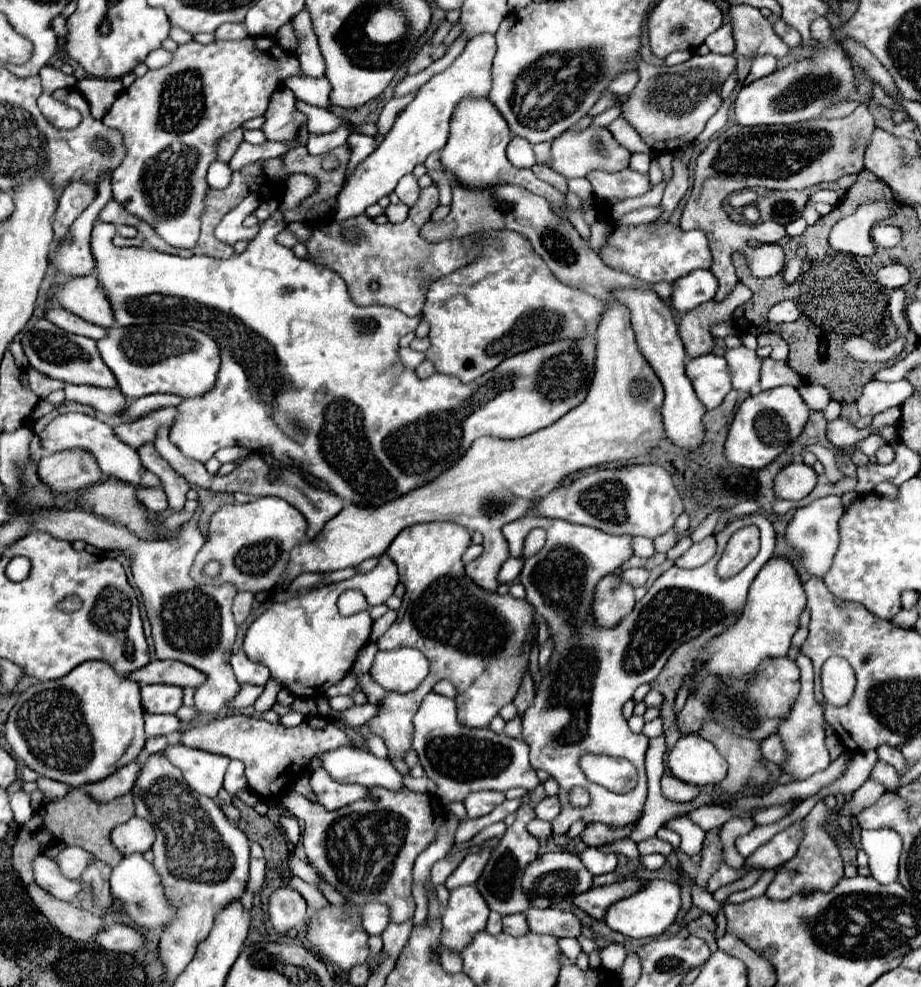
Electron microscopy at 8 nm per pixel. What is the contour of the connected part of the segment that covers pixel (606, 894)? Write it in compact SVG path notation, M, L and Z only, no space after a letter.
M623 879L613 885L591 887L589 891L575 895L573 905L595 919L603 919L603 915L611 903L633 895L637 889L639 889L639 879Z

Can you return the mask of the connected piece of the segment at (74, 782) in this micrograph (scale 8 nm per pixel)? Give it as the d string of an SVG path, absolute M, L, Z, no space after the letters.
M85 661L61 679L39 681L25 689L5 721L5 739L13 753L41 777L63 781L71 787L81 787L107 779L113 771L139 757L147 741L143 731L143 715L145 711L141 707L139 685L135 681L117 675L103 661Z

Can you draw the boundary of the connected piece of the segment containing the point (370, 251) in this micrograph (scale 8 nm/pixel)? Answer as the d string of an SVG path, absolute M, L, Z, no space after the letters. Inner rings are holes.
M435 185L421 191L423 195L419 201L411 207L409 217L403 223L387 223L378 225L372 219L359 215L353 219L347 219L343 223L343 229L339 223L325 223L315 225L311 239L305 243L311 261L325 265L333 269L337 275L341 275L349 287L349 293L357 305L389 305L405 315L421 315L423 303L425 303L425 291L421 289L421 283L425 279L439 279L447 275L449 271L455 271L467 263L471 263L477 255L473 237L465 239L451 239L441 243L429 243L419 237L419 229L429 221L431 211L439 205L439 191ZM352 227L358 227L362 231L359 241L349 241L343 237L343 231ZM377 281L379 289L371 291L369 283Z

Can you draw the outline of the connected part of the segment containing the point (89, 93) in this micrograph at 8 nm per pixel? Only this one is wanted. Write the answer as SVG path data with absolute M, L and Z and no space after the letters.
M91 77L91 79L79 81L77 89L87 99L91 111L95 115L99 115L99 113L105 113L113 105L113 99L117 99L123 85L119 79L95 79L95 77Z

